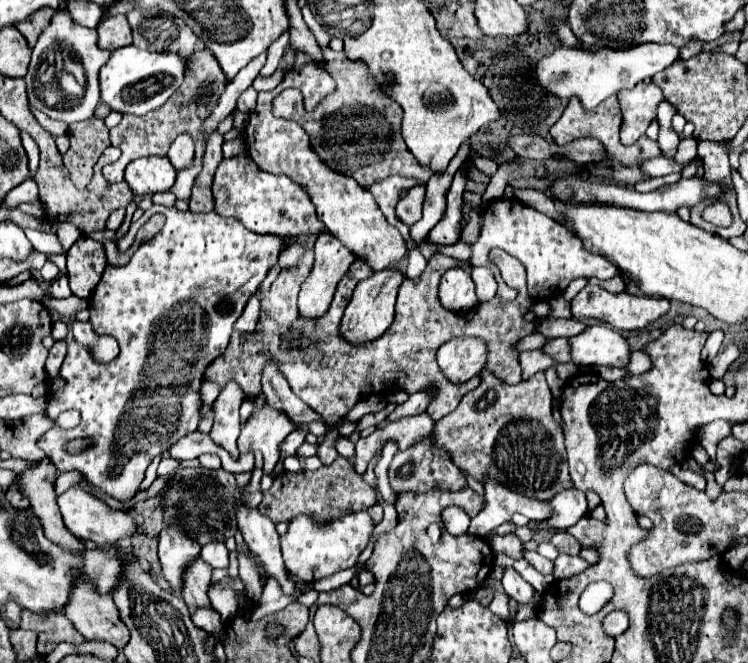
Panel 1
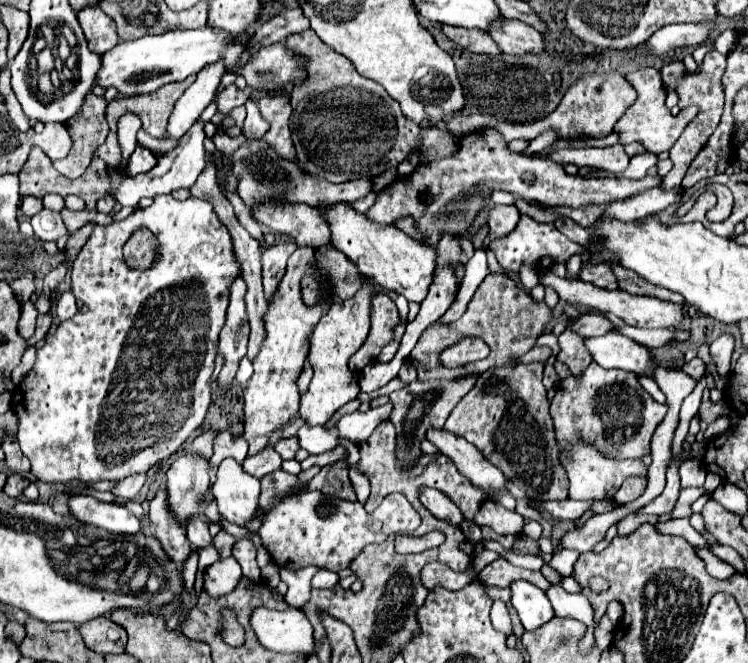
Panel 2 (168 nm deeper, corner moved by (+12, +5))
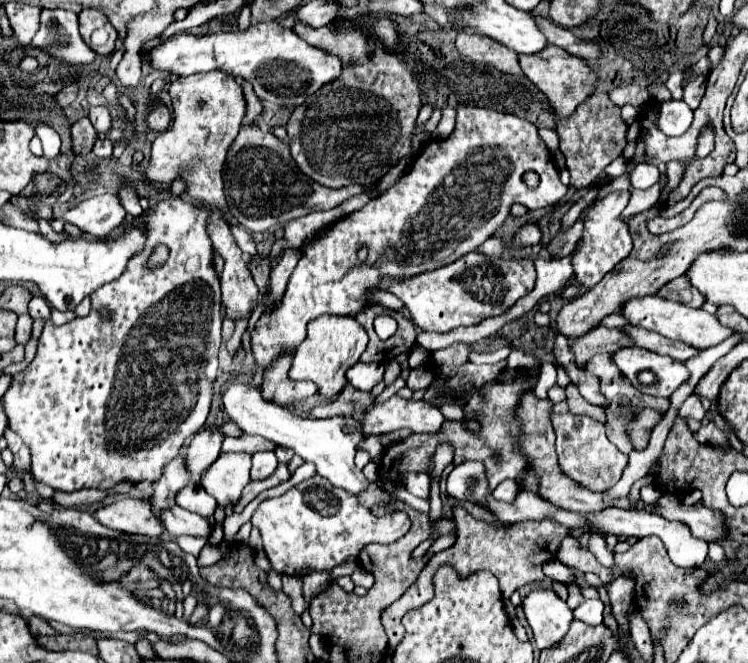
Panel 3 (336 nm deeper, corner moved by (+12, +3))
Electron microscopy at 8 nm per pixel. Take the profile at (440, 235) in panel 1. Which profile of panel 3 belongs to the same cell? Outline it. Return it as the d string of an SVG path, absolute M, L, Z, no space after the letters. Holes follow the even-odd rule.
M358 362L352 370L348 370L346 378L356 390L370 392L376 384L382 382L383 375L383 364Z

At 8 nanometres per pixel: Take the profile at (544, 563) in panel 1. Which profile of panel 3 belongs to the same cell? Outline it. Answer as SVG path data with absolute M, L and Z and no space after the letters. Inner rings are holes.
M570 584L566 588L568 588L568 600L566 602L568 602L570 609L574 610L574 608L578 607L584 601L584 598L580 593L578 584Z

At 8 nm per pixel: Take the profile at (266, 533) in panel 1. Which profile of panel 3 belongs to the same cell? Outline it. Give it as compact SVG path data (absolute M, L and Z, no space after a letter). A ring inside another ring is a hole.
M222 452L218 460L204 472L200 486L216 498L218 506L224 510L234 510L242 490L250 482L250 454Z

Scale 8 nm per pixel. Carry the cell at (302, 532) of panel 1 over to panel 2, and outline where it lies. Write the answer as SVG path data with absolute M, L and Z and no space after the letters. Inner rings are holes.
M320 490L290 494L262 516L258 534L264 548L278 566L300 568L312 564L340 572L350 566L350 562L362 552L364 546L380 544L390 534L412 534L420 526L418 512L400 494L390 494L390 508L388 502L382 502L382 506L372 514L368 514L360 502L348 502L336 496L330 500L324 496L326 494Z

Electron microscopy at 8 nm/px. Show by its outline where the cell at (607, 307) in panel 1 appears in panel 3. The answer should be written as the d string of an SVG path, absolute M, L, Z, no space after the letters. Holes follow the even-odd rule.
M644 296L644 298L630 298L624 302L620 314L634 326L642 326L646 330L654 330L670 340L680 340L692 348L710 348L710 346L716 346L720 344L722 340L726 340L732 330L728 330L726 326L720 326L718 318L704 312L704 310L696 310L696 308L690 308L690 306L684 306L684 304L676 304L676 302L670 302L670 300L664 300L660 296Z

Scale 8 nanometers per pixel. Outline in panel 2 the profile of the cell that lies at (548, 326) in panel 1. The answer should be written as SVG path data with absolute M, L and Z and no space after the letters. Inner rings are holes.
M594 312L576 318L576 322L570 326L570 330L572 330L572 328L574 328L580 336L586 336L586 338L588 338L588 336L602 336L602 334L606 334L606 332L616 330L616 326L614 326L608 318L604 318L604 316L600 316L600 314L594 314Z

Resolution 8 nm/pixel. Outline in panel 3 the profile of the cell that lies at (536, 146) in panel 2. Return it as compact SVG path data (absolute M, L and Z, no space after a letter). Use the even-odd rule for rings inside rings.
M546 44L538 54L532 54L532 56L520 54L518 62L520 62L522 72L554 102L558 120L570 118L574 114L576 106L590 96L592 86L596 82L596 74L586 66L584 60L568 54L566 50L562 50L554 44Z

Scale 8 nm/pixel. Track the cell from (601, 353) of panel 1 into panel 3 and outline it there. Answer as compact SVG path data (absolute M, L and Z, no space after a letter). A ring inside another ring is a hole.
M636 346L618 348L612 352L610 360L632 382L632 386L650 396L670 398L670 394L688 378L688 370L680 360Z

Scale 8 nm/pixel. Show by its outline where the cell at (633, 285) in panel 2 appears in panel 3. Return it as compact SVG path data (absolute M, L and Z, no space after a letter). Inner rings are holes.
M674 278L668 284L664 284L658 290L658 296L680 302L680 304L688 304L690 308L700 308L704 302L704 298L700 298L700 294L696 290L692 290L692 286L688 286L688 282L684 282L684 278Z

